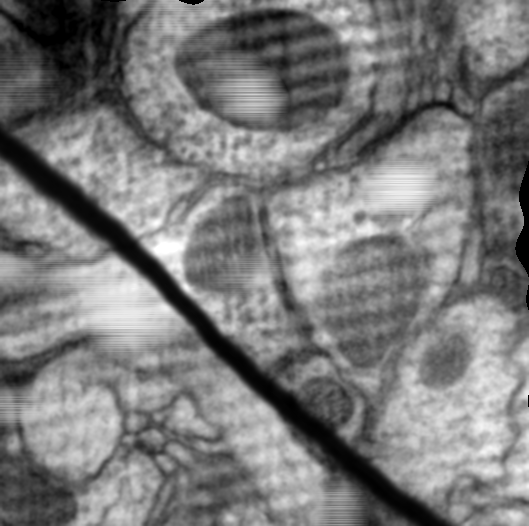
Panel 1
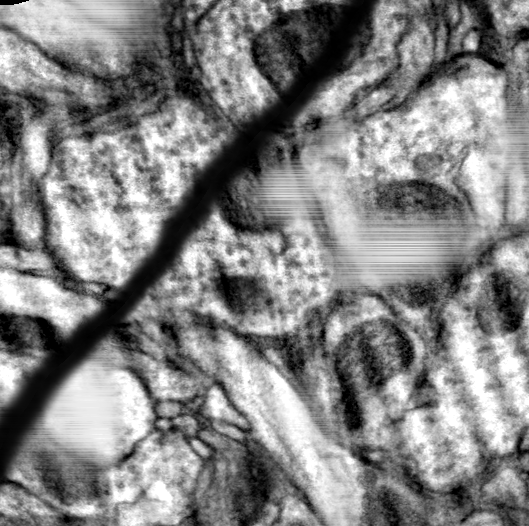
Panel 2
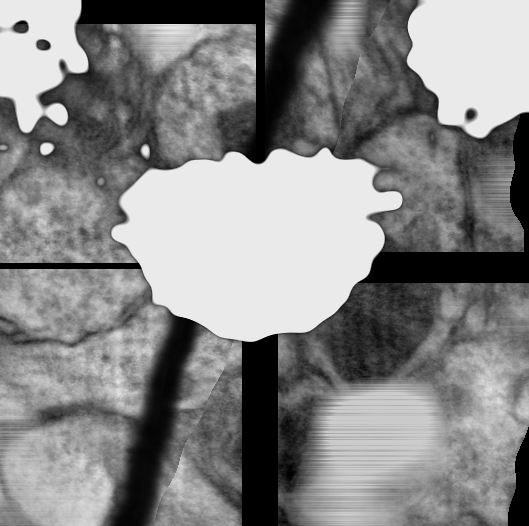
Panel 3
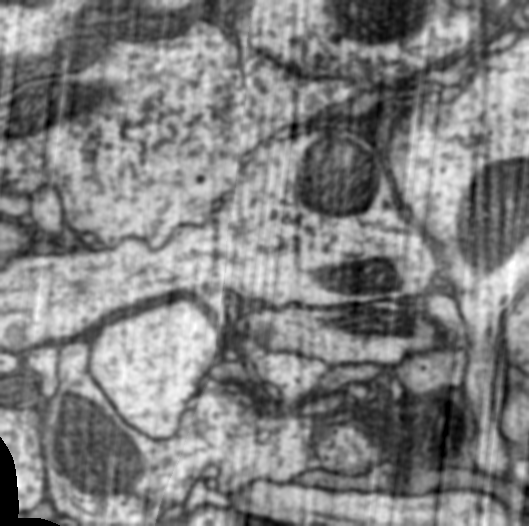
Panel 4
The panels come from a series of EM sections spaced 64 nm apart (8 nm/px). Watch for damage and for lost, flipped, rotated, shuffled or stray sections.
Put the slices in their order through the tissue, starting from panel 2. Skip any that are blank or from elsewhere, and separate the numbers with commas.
2, 1, 3, 4

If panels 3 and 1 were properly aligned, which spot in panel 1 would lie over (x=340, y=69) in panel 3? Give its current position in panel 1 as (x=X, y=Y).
(x=389, y=38)

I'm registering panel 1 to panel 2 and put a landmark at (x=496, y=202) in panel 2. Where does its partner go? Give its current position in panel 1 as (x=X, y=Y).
(x=452, y=257)

